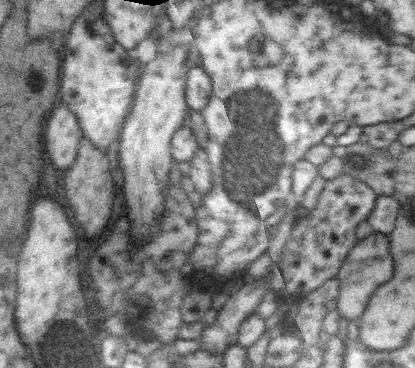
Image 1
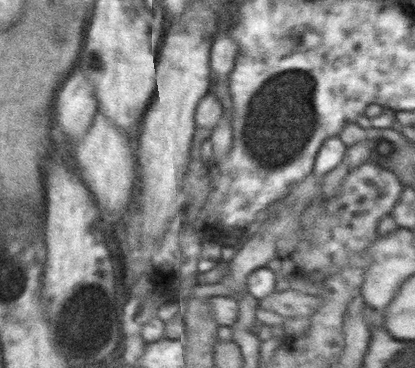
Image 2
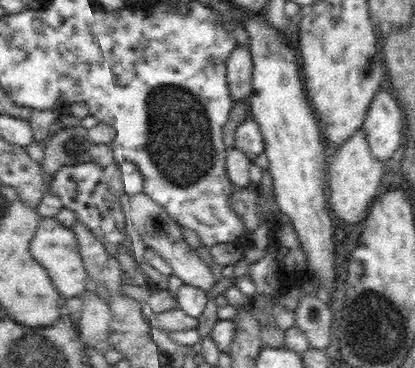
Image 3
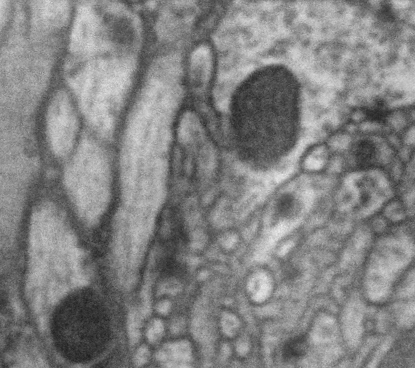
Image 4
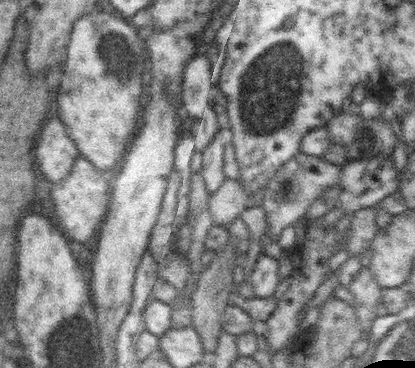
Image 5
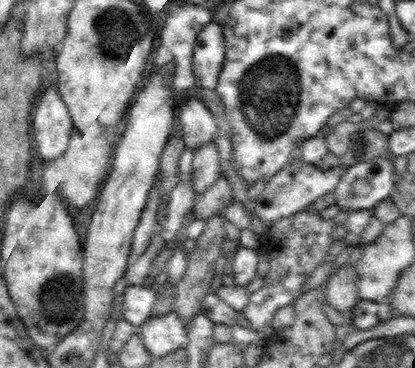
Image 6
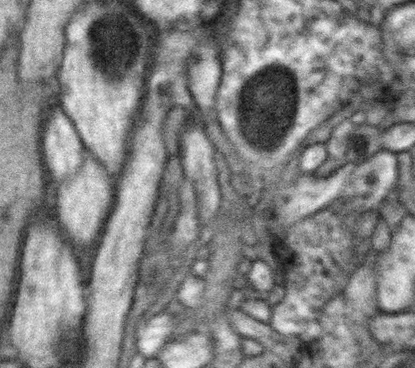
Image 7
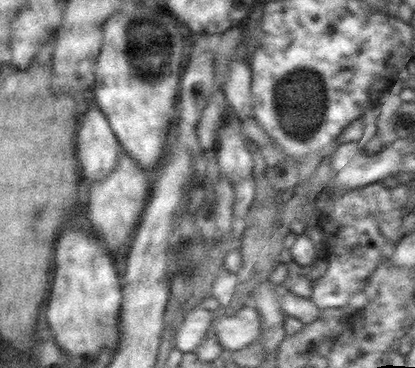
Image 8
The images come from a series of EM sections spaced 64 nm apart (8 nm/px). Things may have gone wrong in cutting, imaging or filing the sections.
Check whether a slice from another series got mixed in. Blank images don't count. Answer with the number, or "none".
none

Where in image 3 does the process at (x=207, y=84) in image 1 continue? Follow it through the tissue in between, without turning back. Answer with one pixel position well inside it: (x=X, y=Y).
(x=239, y=71)

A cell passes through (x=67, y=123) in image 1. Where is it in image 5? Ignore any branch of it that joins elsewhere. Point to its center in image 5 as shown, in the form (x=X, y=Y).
(x=55, y=153)

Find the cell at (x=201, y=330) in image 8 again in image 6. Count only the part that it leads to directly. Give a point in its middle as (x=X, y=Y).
(x=139, y=302)

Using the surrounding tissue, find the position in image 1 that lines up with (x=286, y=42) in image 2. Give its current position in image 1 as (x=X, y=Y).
(x=246, y=52)

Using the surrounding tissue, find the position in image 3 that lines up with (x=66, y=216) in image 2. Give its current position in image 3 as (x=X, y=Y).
(x=394, y=222)

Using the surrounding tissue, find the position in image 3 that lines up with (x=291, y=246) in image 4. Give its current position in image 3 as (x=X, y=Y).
(x=156, y=264)

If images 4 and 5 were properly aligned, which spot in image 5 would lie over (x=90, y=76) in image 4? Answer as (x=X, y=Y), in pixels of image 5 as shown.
(x=89, y=98)

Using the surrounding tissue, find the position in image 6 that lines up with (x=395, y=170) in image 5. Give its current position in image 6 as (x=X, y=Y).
(x=389, y=176)

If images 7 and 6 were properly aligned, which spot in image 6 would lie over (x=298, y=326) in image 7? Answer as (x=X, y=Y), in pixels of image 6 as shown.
(x=273, y=315)

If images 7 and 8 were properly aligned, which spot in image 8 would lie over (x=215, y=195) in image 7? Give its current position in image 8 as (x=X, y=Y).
(x=250, y=187)

